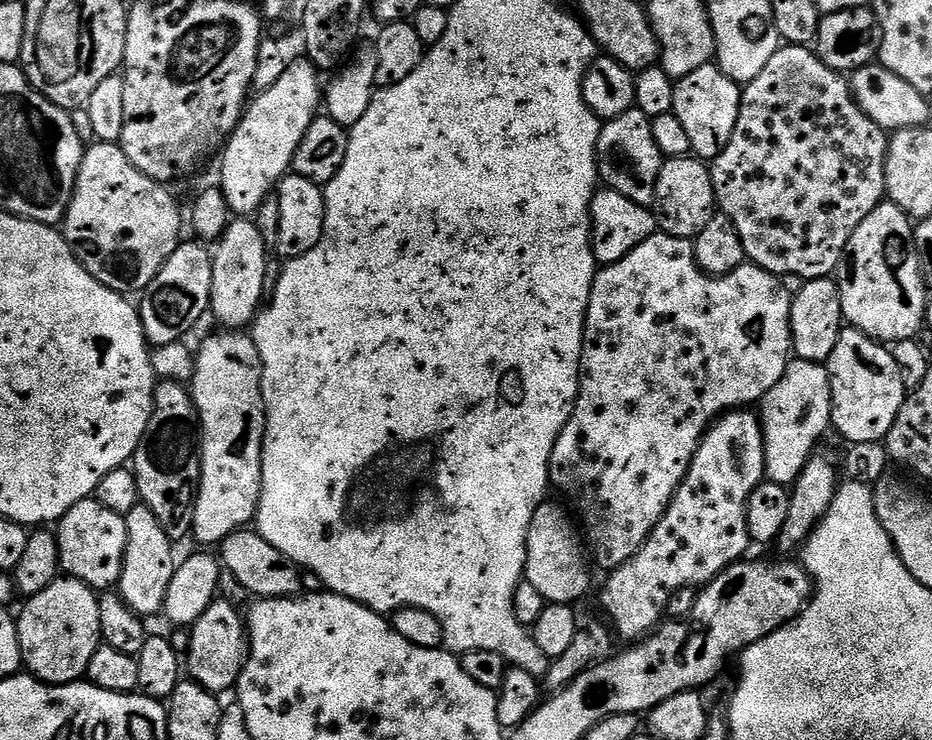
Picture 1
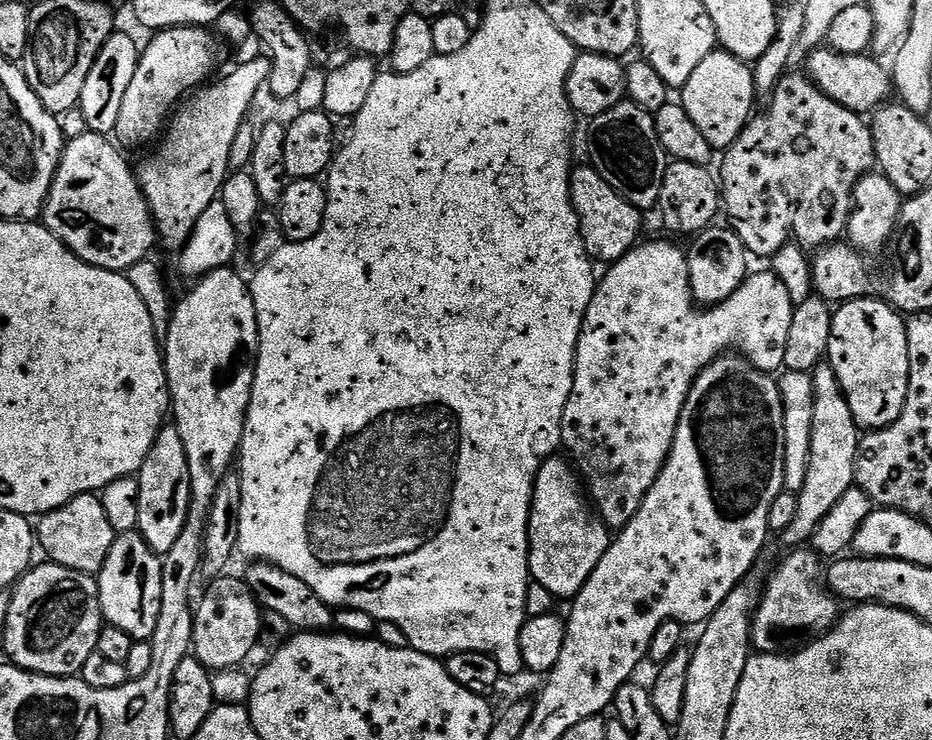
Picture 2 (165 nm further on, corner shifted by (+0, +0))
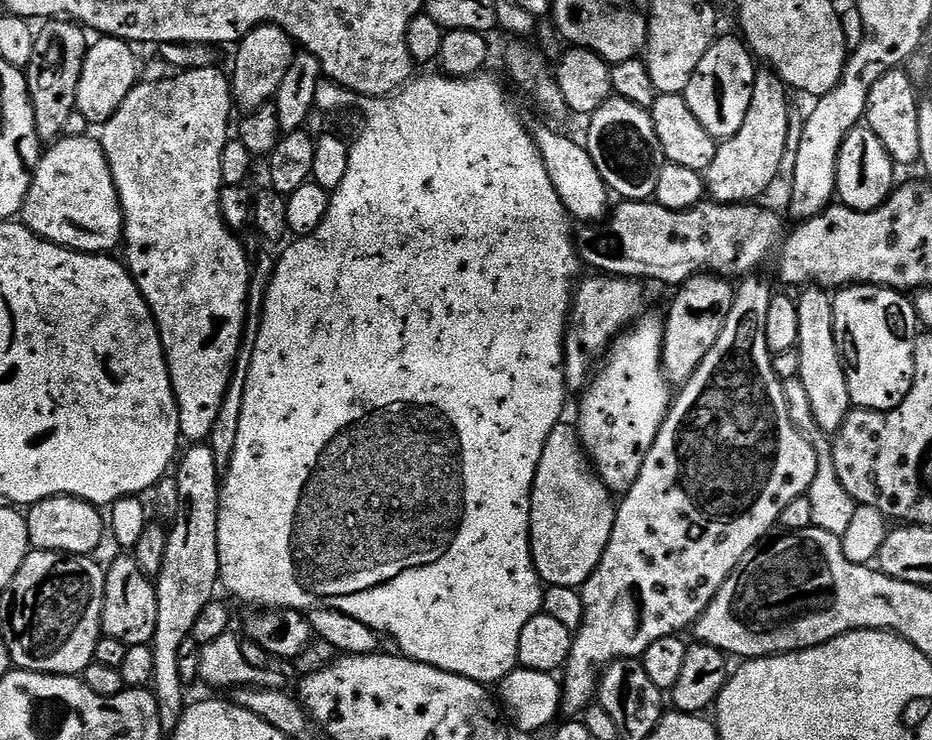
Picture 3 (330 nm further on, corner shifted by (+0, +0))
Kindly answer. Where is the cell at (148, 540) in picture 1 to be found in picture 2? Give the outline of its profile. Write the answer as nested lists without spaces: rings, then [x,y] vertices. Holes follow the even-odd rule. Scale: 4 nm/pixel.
[[[139,531],[122,532],[110,546],[110,554],[106,554],[106,562],[98,574],[100,586],[100,614],[111,627],[126,630],[135,641],[151,641],[154,626],[158,626],[158,613],[162,611],[162,559],[145,542]]]

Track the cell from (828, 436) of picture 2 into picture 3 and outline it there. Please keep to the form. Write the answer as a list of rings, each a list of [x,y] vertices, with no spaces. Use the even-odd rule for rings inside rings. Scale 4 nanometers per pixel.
[[[808,286],[796,300],[798,310],[798,338],[794,351],[800,355],[800,375],[802,386],[810,398],[814,418],[825,434],[835,434],[844,425],[844,420],[853,411],[850,386],[846,386],[846,374],[840,361],[840,351],[834,334],[833,297],[819,286]]]

